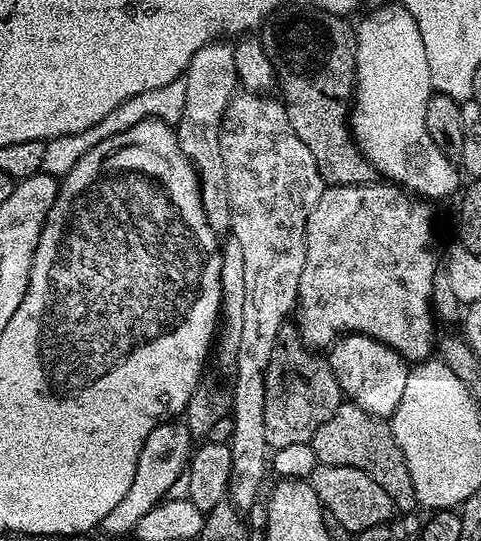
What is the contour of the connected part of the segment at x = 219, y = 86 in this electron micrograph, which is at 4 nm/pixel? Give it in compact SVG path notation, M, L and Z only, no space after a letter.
M216 41L206 43L197 53L193 55L193 61L189 61L185 72L185 109L181 113L177 124L177 134L181 149L186 153L188 159L195 164L199 176L199 192L203 198L203 205L207 209L207 218L211 221L211 227L216 233L227 233L231 230L231 210L229 209L229 189L225 177L225 165L221 161L221 129L223 128L223 114L229 105L229 101L240 86L239 60L234 46L223 43L227 41Z

